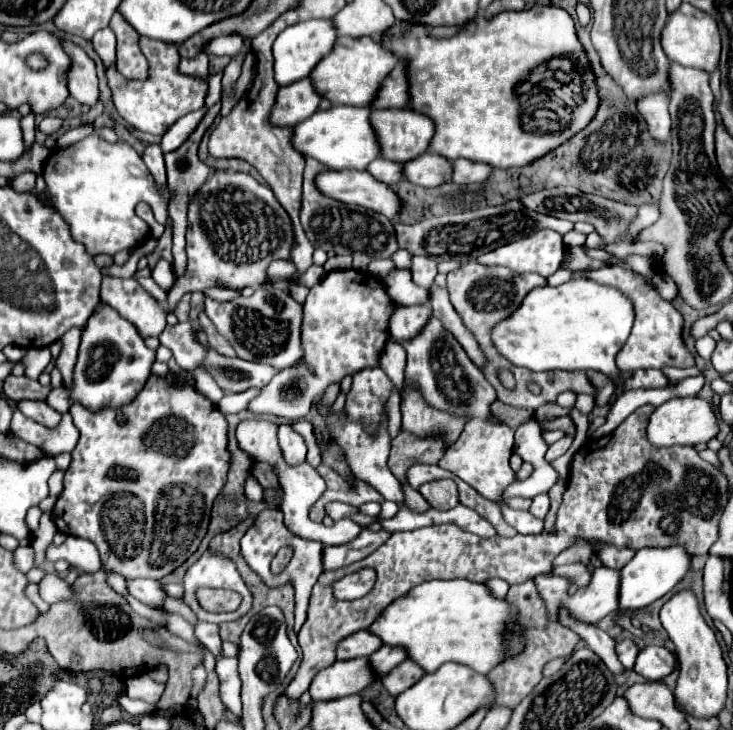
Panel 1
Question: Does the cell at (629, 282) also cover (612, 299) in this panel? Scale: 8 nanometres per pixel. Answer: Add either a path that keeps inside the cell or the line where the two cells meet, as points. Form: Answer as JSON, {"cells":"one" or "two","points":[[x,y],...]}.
{"cells":"two","points":[[580,277],[592,278],[599,284],[614,286],[622,290],[623,294],[626,294],[634,302],[636,318],[630,335]]}

